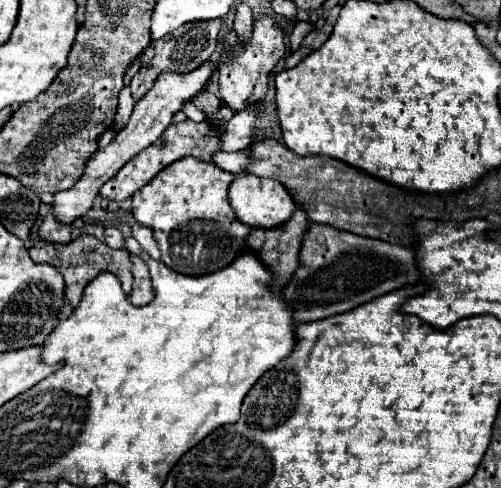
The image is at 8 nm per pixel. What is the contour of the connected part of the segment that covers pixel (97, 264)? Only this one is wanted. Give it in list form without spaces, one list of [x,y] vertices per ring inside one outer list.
[[[79,235],[69,245],[49,245],[49,241],[37,241],[37,245],[33,245],[29,249],[29,255],[31,255],[33,261],[37,261],[37,263],[51,263],[51,265],[55,265],[63,273],[63,277],[65,277],[65,297],[69,299],[69,303],[73,307],[79,305],[79,301],[83,297],[83,289],[87,287],[87,283],[101,271],[115,273],[119,277],[121,285],[123,285],[123,291],[131,293],[133,275],[131,275],[129,251],[127,249],[111,249],[107,243],[99,241],[93,235]]]

